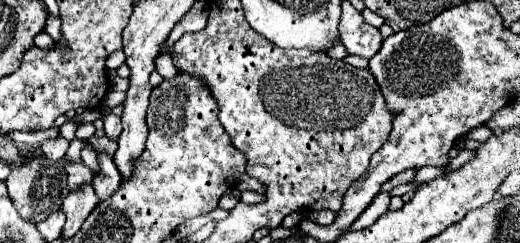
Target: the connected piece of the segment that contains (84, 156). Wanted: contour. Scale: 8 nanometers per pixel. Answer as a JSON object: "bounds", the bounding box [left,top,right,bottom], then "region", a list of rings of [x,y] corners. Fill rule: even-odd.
{"bounds":[81,146,99,176],"region":[[[85,146],[85,148],[83,148],[83,152],[81,152],[81,160],[83,160],[83,164],[85,164],[85,166],[89,166],[89,168],[91,168],[93,176],[95,176],[95,172],[99,172],[97,152],[95,152],[91,146]]]}

